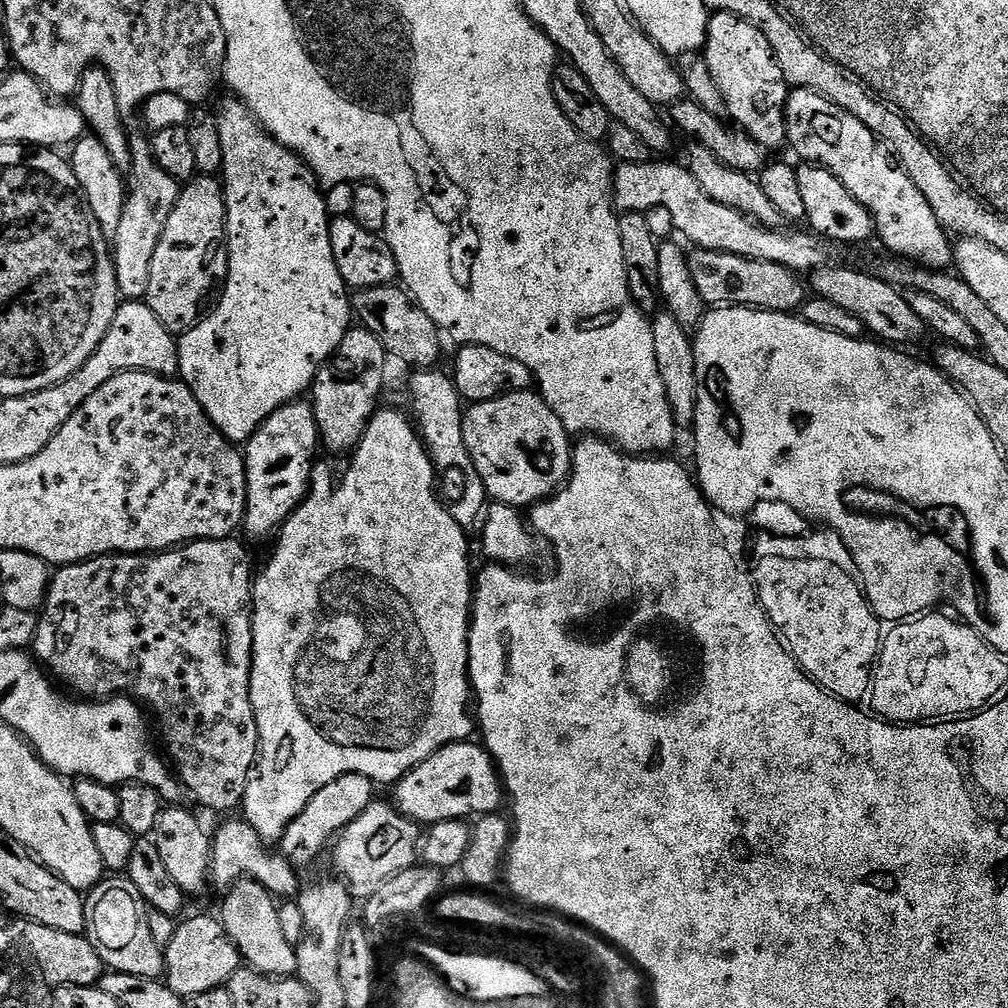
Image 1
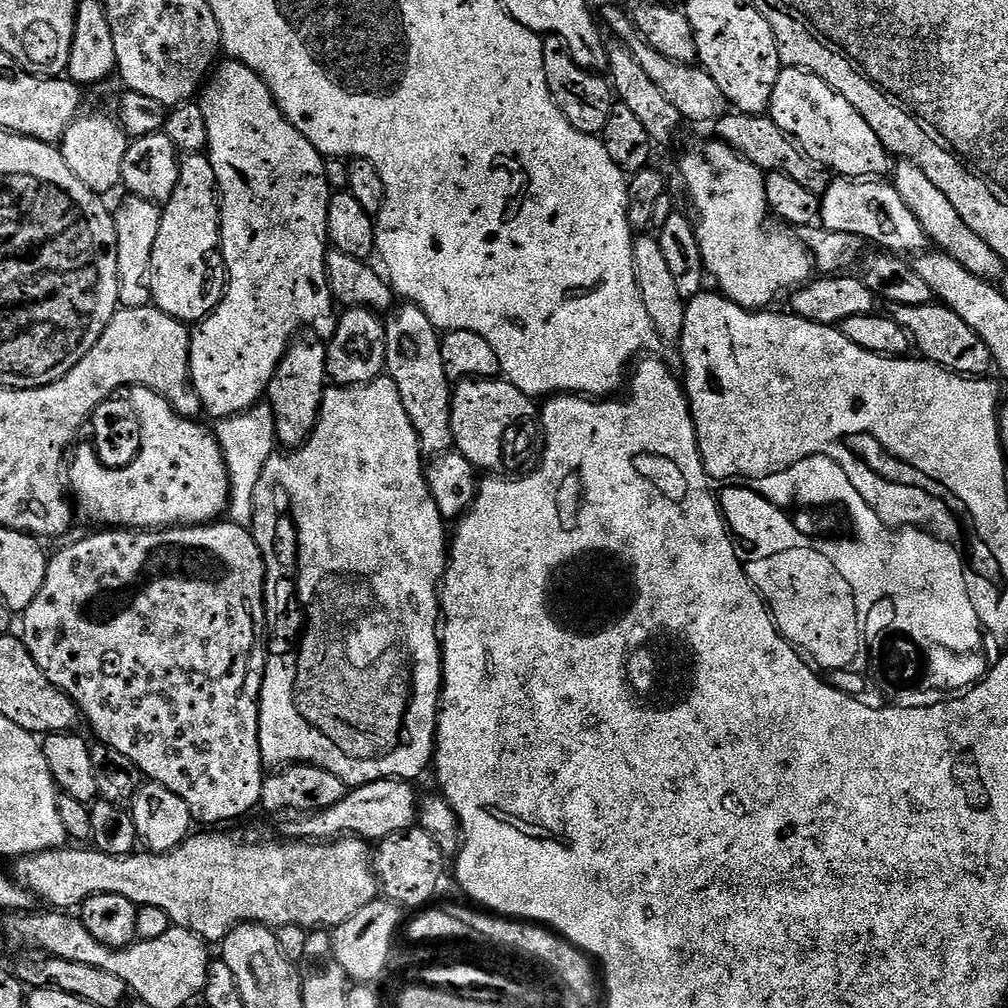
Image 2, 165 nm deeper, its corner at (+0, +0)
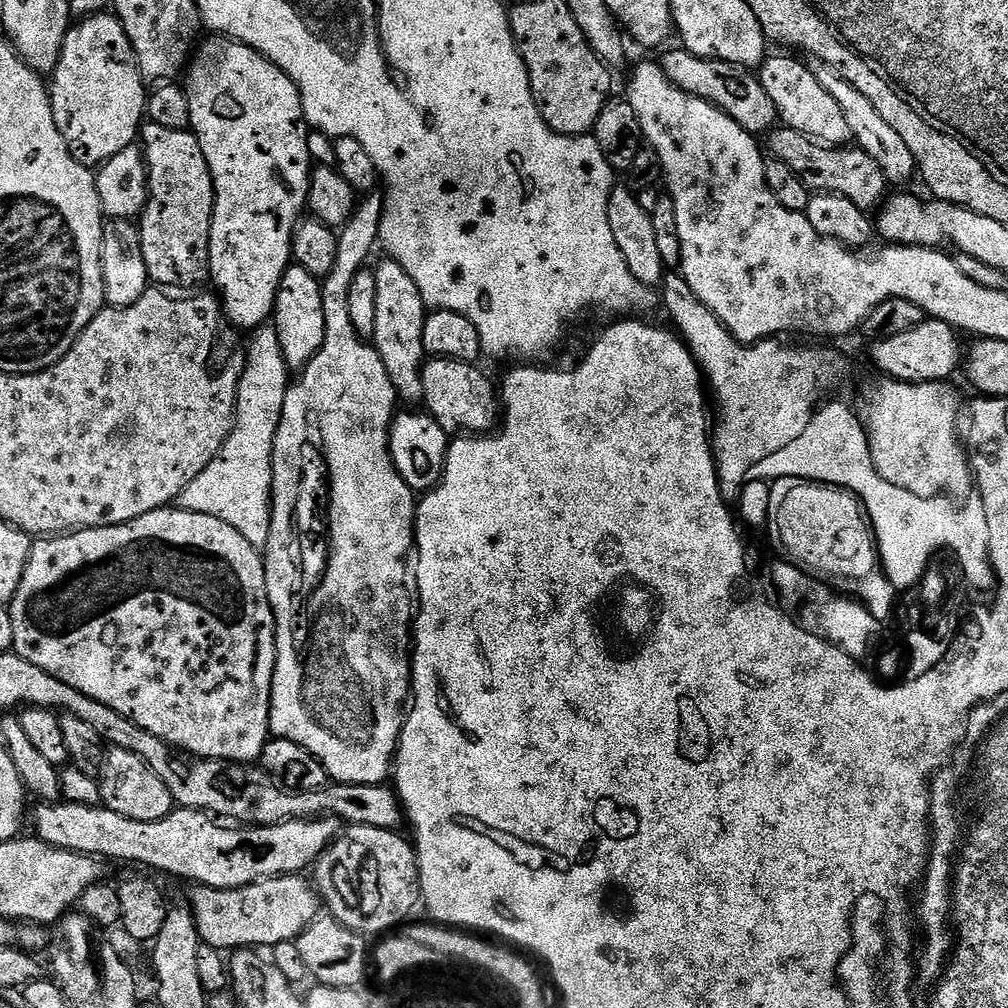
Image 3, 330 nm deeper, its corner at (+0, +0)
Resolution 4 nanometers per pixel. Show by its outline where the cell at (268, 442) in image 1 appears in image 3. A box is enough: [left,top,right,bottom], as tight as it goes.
[274,263,326,370]

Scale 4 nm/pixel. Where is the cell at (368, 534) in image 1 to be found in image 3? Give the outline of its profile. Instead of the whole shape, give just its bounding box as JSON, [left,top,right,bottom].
[262,194,417,784]

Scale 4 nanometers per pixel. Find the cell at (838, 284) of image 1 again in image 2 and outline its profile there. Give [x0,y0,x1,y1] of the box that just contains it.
[890,302,993,378]

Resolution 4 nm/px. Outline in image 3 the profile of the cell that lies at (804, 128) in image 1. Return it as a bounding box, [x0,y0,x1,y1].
[758,55,852,146]

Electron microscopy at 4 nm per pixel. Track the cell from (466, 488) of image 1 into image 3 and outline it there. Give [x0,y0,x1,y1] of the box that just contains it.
[374,258,426,399]

